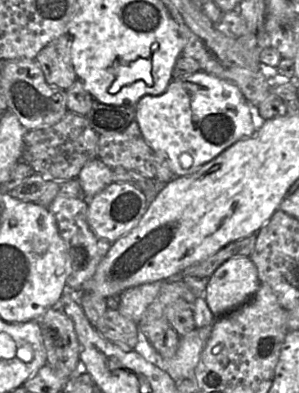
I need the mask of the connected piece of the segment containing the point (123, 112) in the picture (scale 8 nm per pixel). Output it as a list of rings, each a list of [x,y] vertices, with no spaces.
[[[93,99],[92,108],[85,117],[98,134],[122,133],[135,119],[135,107],[107,105]]]

